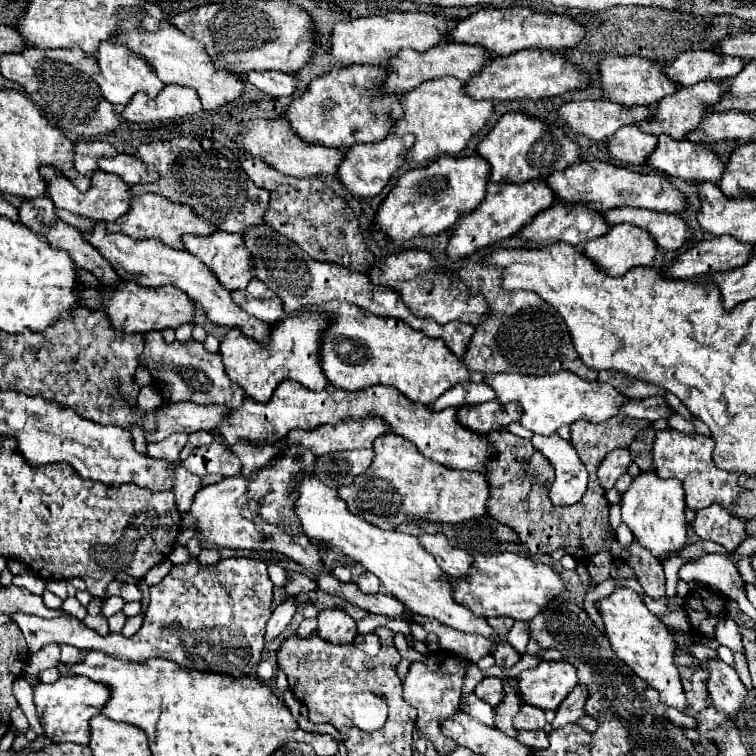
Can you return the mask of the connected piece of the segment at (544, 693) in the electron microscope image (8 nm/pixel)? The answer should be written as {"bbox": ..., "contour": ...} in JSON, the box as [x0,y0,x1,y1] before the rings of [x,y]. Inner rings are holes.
{"bbox":[518,661,576,711],"contour":[[[540,661],[534,669],[518,675],[522,699],[540,709],[556,711],[576,685],[576,667],[566,661]]]}

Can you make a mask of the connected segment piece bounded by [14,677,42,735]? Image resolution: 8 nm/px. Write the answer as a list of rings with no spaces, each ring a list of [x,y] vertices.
[[[18,677],[16,683],[14,683],[14,695],[16,695],[16,701],[18,701],[18,707],[24,711],[24,715],[28,717],[28,729],[34,731],[36,735],[42,735],[42,725],[38,721],[38,715],[36,715],[36,707],[34,707],[34,701],[32,701],[32,687],[28,685],[28,681],[24,677]]]

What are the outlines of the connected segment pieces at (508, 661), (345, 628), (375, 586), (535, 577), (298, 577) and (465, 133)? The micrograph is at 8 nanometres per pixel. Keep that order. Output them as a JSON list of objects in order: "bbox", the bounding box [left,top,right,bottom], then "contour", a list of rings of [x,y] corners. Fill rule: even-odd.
[{"bbox":[494,639,522,667],"contour":[[[502,639],[502,645],[496,645],[494,659],[496,659],[496,665],[500,665],[500,667],[512,667],[522,659],[522,655],[518,651],[514,651],[514,647],[508,641]]]},{"bbox":[318,607,358,643],"contour":[[[324,607],[318,613],[318,633],[330,643],[350,643],[358,631],[356,621],[344,609]]]},{"bbox":[358,573,380,593],"contour":[[[362,573],[358,579],[358,587],[362,593],[378,593],[380,591],[380,579],[374,577],[372,573]]]},{"bbox":[446,553,564,621],"contour":[[[500,553],[500,555],[476,555],[474,565],[470,567],[470,577],[462,581],[454,581],[446,577],[450,587],[454,589],[454,601],[468,607],[474,615],[480,617],[512,617],[520,621],[530,621],[536,613],[540,613],[550,599],[562,595],[564,583],[552,571],[552,567],[544,563],[534,563],[532,559],[516,553]]]},{"bbox":[286,571,316,595],"contour":[[[286,571],[290,575],[290,581],[286,583],[286,591],[290,595],[300,595],[300,593],[308,593],[312,591],[316,585],[314,585],[314,579],[310,579],[308,575],[300,573],[300,571]]]},{"bbox":[390,77,494,163],"contour":[[[454,77],[426,81],[418,85],[418,89],[412,89],[406,95],[402,95],[400,101],[404,107],[404,117],[392,125],[390,133],[394,135],[412,133],[416,137],[414,145],[408,149],[408,159],[416,163],[426,163],[442,155],[460,153],[470,141],[470,137],[484,127],[494,107],[494,103],[486,99],[484,101],[470,99],[464,93],[462,81],[456,81]]]}]

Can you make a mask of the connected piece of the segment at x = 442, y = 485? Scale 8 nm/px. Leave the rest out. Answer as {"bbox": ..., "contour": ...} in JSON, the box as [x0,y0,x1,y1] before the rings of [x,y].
{"bbox":[340,433,488,529],"contour":[[[386,433],[374,441],[374,461],[366,473],[358,475],[354,483],[348,487],[348,493],[340,493],[340,497],[348,503],[350,511],[360,513],[368,523],[380,529],[396,529],[406,519],[430,519],[444,523],[460,523],[468,519],[476,519],[486,515],[486,499],[488,499],[488,483],[478,471],[452,471],[440,463],[434,463],[418,453],[410,441],[396,433]]]}

